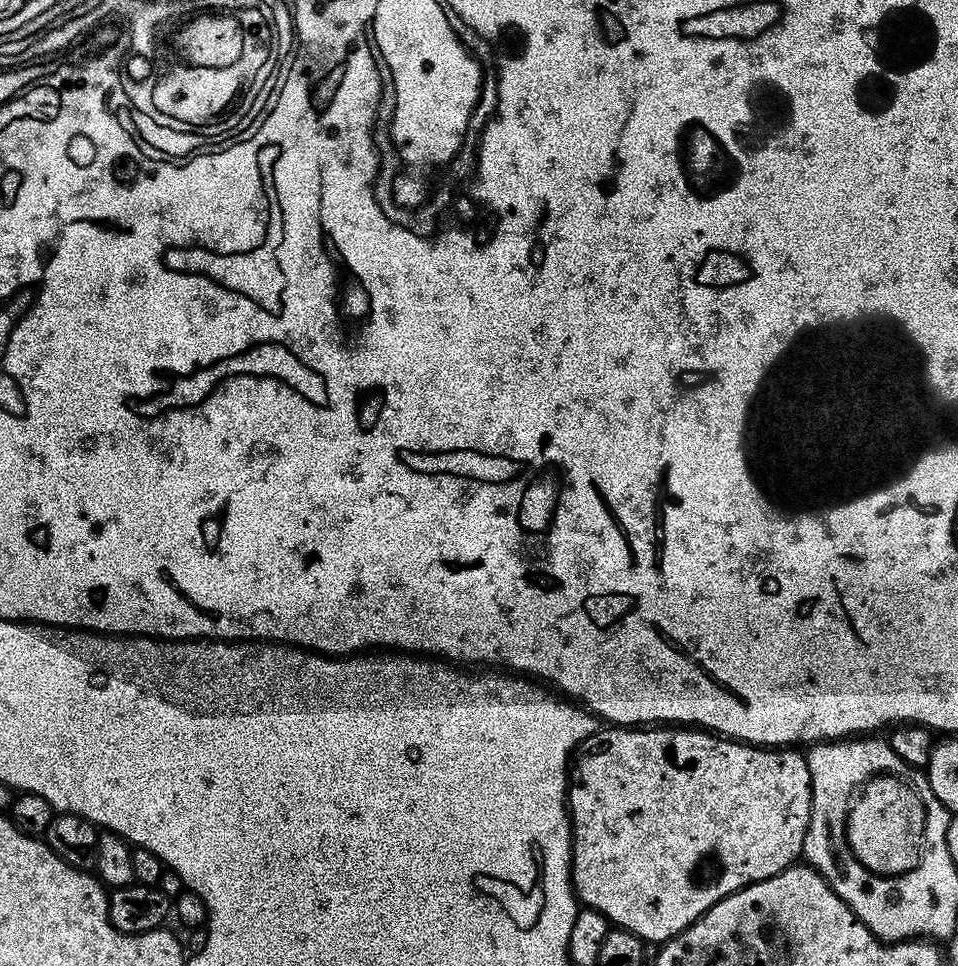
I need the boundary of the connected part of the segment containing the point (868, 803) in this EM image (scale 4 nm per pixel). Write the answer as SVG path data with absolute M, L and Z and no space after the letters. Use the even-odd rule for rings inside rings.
M899 777L871 778L861 787L848 811L848 848L864 866L879 876L899 876L919 867L924 830L924 804Z

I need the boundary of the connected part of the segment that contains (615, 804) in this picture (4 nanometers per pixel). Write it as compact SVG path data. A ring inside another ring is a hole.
M600 726L597 727L590 738L586 738L576 747L576 751L570 761L568 774L568 819L572 821L572 890L576 893L577 901L585 908L593 908L602 913L615 927L625 928L634 934L638 934L645 942L663 942L672 940L678 933L686 931L690 925L700 916L704 916L722 898L742 890L748 884L756 884L766 878L774 878L779 872L784 872L801 859L804 851L804 839L810 822L810 810L812 809L812 787L810 786L810 770L808 769L808 757L803 751L792 746L779 748L766 748L759 744L744 744L740 740L730 740L703 728L691 726Z

